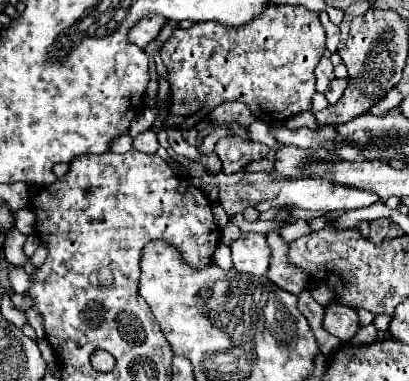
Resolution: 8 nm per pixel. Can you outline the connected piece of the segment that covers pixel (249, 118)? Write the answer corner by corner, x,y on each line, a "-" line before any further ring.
225,101
221,103
217,109
213,109
213,113
209,115
213,121
219,121
219,123
229,123
229,121
237,121
245,127
249,127
255,117
253,113
249,113
249,107
245,103
239,103
239,101

